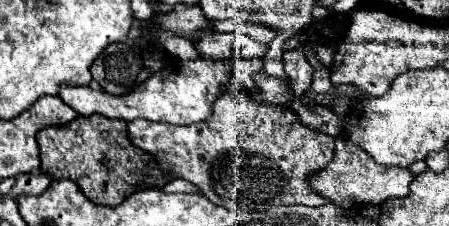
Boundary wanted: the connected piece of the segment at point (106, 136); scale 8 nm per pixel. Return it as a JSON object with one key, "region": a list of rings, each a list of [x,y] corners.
{"region":[[[102,114],[78,116],[68,126],[42,128],[36,140],[42,150],[42,172],[54,180],[74,180],[96,204],[118,206],[128,194],[142,188],[140,182],[152,182],[158,188],[166,184],[154,160],[130,144],[124,120],[110,120]]]}

